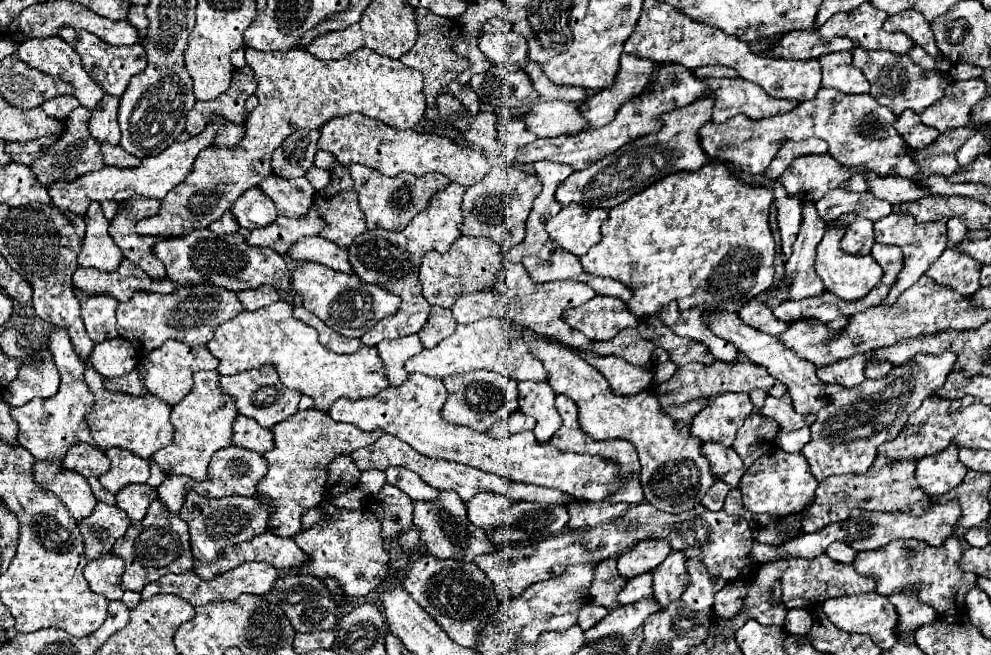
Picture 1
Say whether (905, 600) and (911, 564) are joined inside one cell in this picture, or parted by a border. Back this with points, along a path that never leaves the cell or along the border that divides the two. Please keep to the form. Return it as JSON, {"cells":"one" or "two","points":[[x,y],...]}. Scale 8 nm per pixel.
{"cells":"two","points":[[888,596],[899,593],[903,588],[916,588],[918,599],[931,605],[938,612],[939,617]]}

